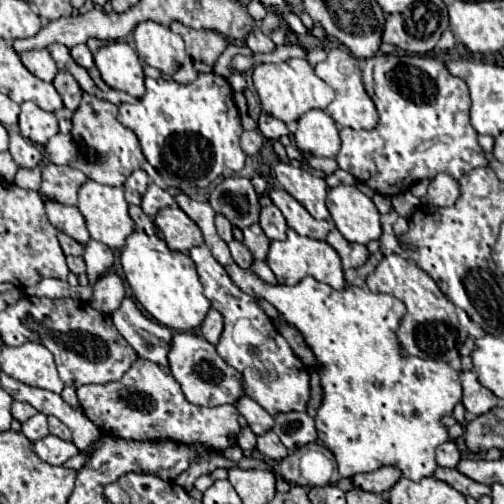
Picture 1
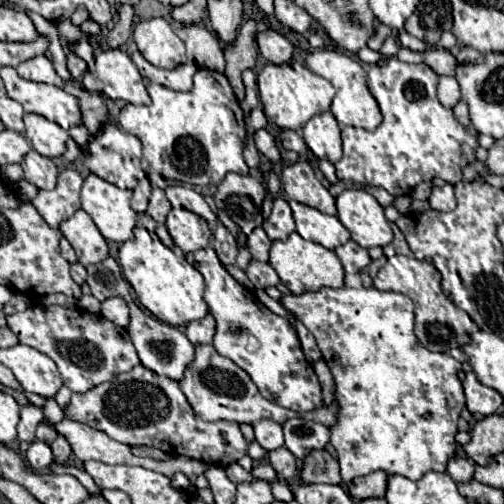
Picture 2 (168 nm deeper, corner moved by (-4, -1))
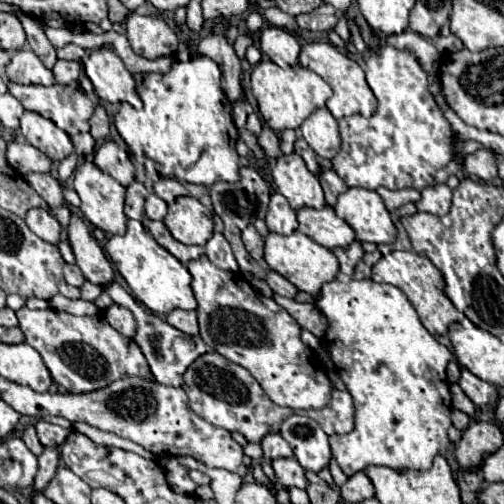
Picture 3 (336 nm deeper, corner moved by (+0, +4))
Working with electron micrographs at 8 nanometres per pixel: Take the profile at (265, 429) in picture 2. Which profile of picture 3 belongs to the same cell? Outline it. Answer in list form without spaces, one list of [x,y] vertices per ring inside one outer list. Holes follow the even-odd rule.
[[[279,433],[265,435],[265,439],[261,441],[261,449],[263,449],[265,461],[273,461],[277,457],[291,457],[293,455],[291,447],[285,443],[285,439]]]

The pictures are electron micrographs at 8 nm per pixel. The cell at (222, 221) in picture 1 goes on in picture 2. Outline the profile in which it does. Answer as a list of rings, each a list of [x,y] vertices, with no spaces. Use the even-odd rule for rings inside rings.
[[[217,224],[215,232],[213,232],[213,248],[219,256],[219,260],[223,264],[235,264],[235,258],[237,258],[237,242],[235,238],[231,236],[231,232],[223,226],[223,224]]]

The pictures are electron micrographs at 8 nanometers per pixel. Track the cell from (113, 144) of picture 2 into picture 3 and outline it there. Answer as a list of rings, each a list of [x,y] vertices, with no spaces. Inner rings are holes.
[[[105,141],[103,145],[97,147],[93,163],[113,179],[117,179],[121,185],[129,185],[135,179],[135,167],[129,161],[127,149],[121,147],[115,141]]]

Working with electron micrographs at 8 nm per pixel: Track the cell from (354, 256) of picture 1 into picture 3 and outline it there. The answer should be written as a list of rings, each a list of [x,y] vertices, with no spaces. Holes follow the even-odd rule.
[[[353,241],[349,247],[337,247],[333,249],[335,257],[339,259],[339,265],[341,265],[341,271],[345,275],[353,275],[353,269],[357,265],[357,261],[363,257],[363,247],[359,241]]]

